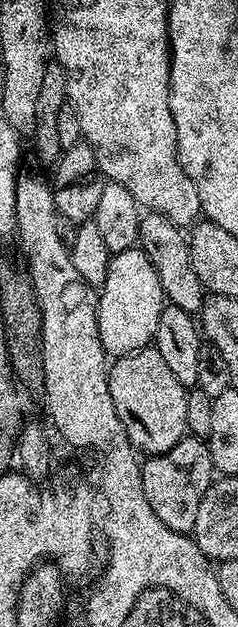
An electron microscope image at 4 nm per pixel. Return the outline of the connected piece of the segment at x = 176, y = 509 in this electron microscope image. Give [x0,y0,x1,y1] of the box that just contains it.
[142,436,213,535]

